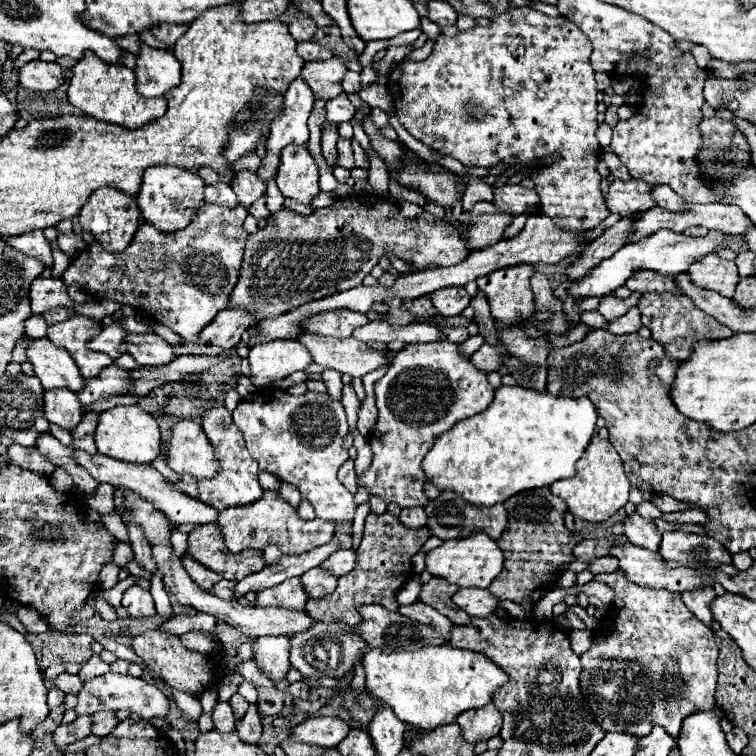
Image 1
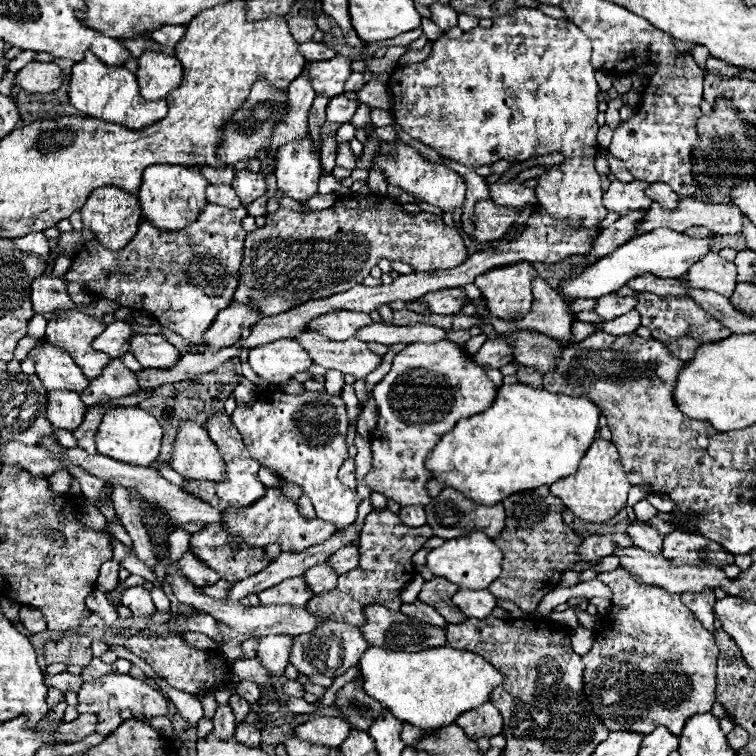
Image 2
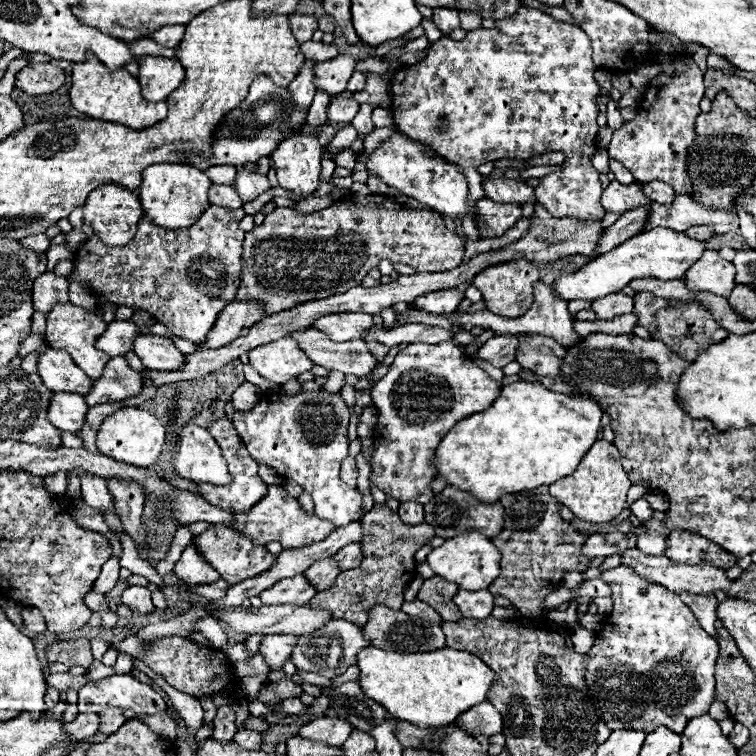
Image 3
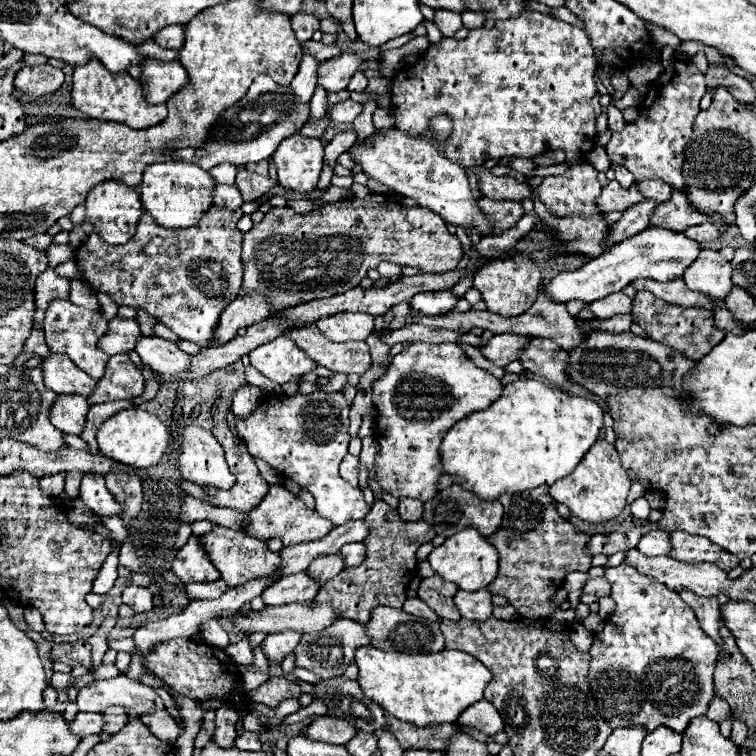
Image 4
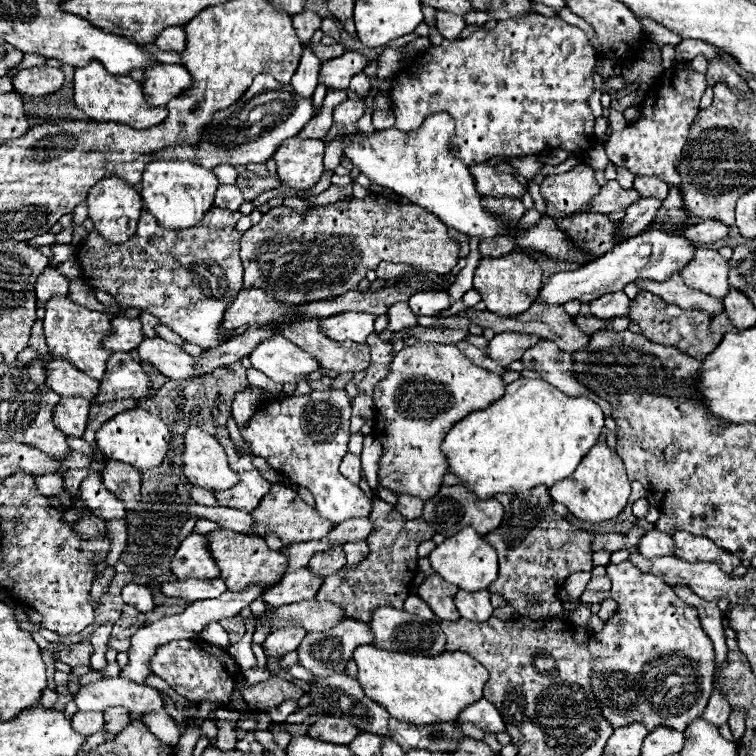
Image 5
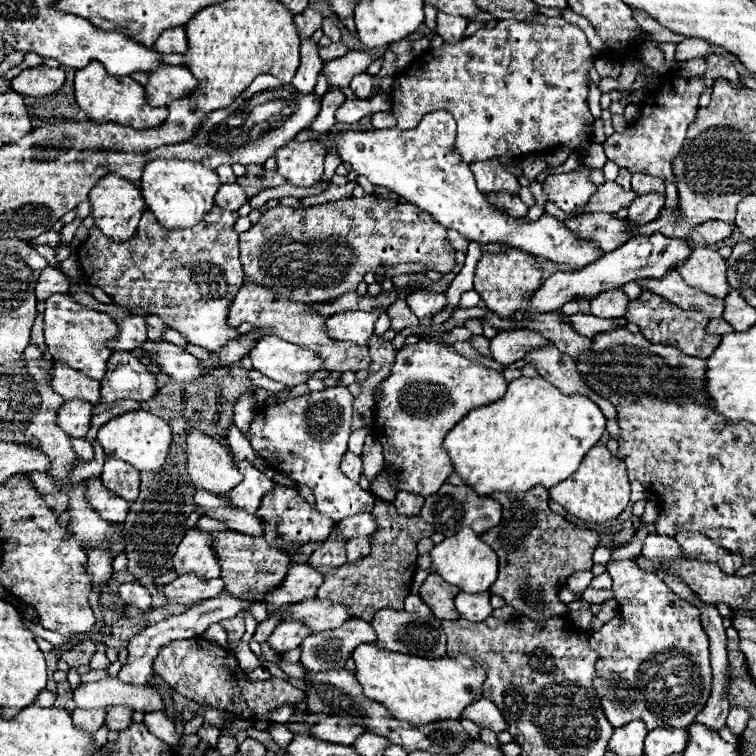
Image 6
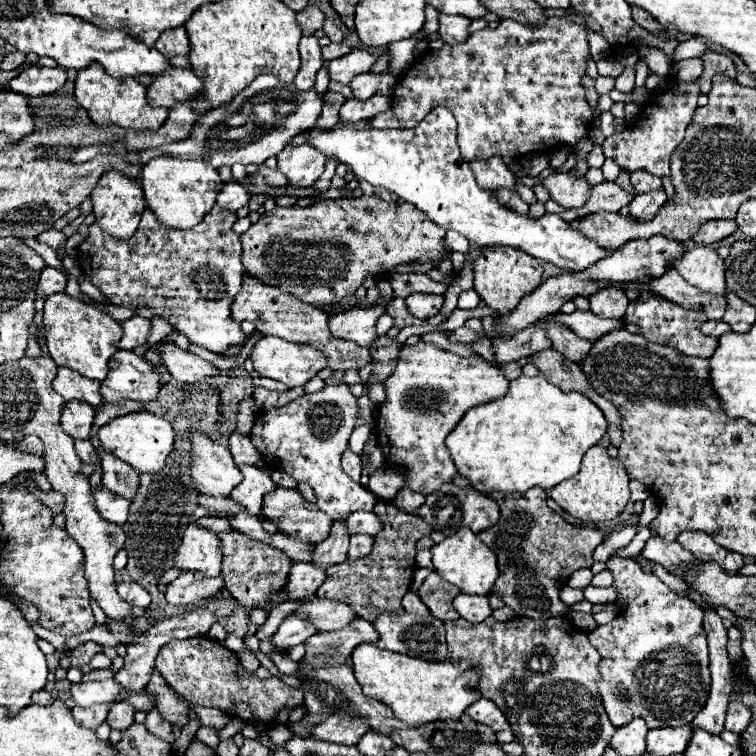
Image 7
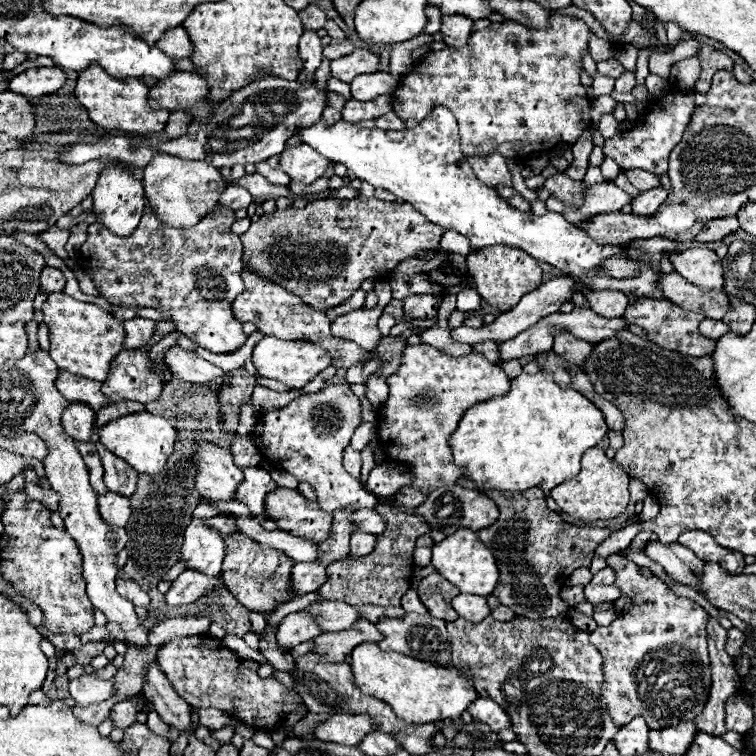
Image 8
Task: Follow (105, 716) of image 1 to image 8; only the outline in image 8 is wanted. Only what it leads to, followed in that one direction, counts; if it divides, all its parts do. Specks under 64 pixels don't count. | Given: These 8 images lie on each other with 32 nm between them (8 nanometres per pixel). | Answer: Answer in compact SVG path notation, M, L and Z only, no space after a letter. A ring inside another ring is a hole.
M124 700L120 704L114 704L112 712L110 712L110 720L114 724L114 728L128 728L130 724L136 722L136 714L140 712L140 706L132 700Z

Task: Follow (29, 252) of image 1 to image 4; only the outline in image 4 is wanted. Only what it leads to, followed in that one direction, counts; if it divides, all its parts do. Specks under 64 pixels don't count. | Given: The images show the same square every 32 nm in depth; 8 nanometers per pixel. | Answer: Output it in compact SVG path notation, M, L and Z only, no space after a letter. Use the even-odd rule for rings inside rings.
M44 234L44 236L30 236L28 240L22 240L24 244L36 248L36 250L46 250L50 244L52 244L52 236Z

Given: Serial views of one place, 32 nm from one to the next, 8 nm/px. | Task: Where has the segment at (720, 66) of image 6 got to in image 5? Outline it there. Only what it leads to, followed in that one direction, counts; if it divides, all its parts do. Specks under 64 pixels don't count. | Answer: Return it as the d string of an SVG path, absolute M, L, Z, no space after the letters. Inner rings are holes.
M712 60L708 64L708 72L706 72L706 84L708 86L716 86L716 84L728 84L732 88L732 92L736 92L736 96L752 96L754 92L750 90L750 86L746 84L744 78L740 78L724 60Z

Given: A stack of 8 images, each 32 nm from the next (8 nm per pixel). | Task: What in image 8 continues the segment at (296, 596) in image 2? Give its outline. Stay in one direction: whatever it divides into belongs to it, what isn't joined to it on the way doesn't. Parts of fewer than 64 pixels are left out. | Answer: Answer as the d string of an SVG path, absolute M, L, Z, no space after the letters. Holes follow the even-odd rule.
M318 562L314 564L294 564L292 566L292 594L300 598L304 594L316 592L326 580L326 568Z

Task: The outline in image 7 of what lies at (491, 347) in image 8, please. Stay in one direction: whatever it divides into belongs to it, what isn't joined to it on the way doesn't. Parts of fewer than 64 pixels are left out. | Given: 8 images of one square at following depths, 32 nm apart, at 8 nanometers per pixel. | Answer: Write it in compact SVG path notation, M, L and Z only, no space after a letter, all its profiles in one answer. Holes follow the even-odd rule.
M476 340L476 344L472 344L472 348L474 348L484 360L494 360L492 340Z

